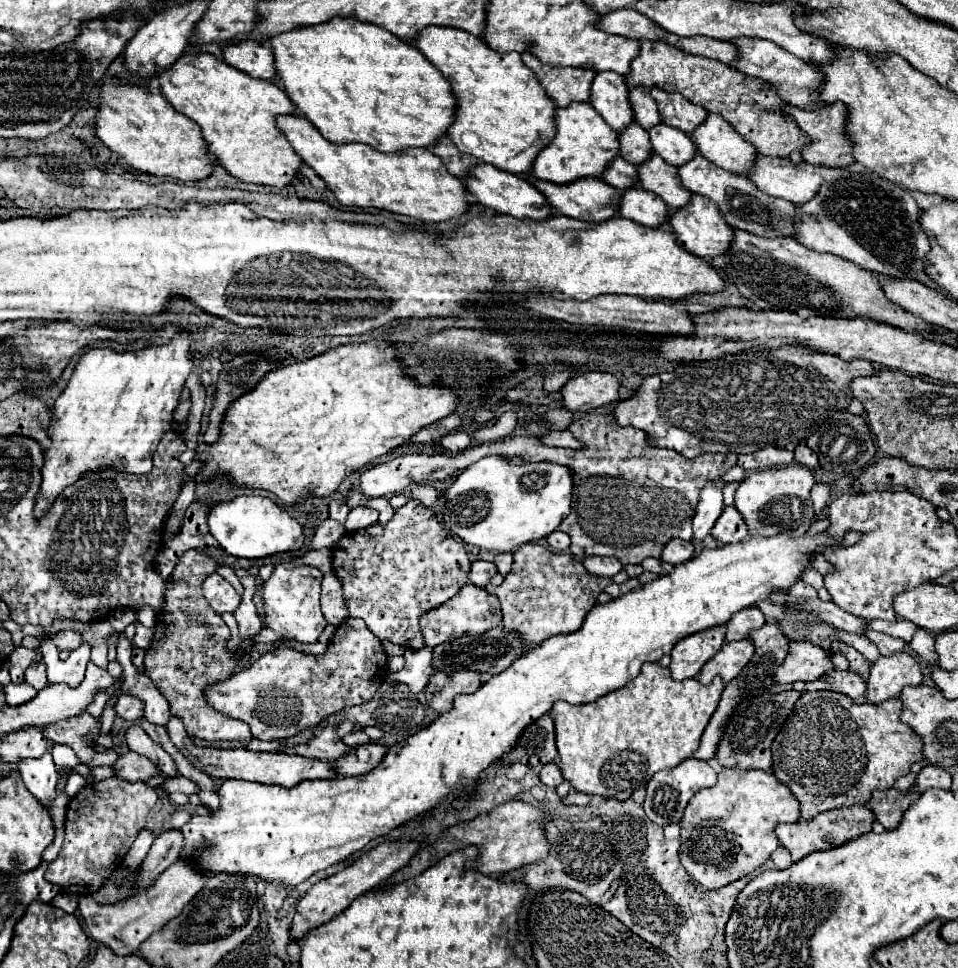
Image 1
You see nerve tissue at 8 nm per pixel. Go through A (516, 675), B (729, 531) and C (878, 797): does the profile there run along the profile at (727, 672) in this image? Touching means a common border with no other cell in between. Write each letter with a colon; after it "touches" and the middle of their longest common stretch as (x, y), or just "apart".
A: apart
B: apart
C: apart

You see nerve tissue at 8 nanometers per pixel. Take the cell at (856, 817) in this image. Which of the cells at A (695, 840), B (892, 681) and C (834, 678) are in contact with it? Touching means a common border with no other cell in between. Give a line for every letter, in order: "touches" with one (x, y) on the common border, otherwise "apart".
A: touches (780, 824)
B: apart
C: apart

